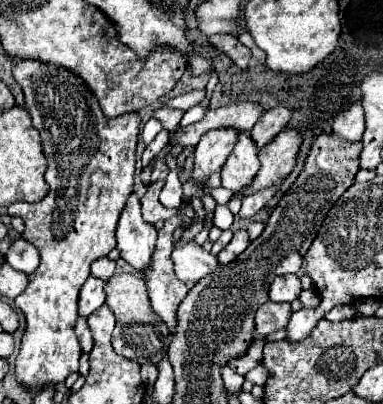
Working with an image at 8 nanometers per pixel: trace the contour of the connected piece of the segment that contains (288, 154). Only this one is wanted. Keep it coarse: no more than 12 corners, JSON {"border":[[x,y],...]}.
{"border":[[284,129],[260,149],[260,171],[240,197],[286,177],[302,145],[298,129]]}

